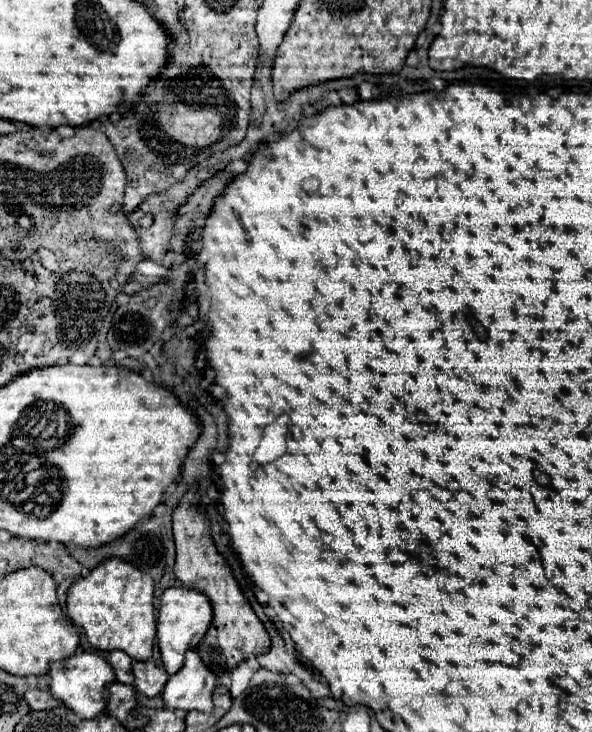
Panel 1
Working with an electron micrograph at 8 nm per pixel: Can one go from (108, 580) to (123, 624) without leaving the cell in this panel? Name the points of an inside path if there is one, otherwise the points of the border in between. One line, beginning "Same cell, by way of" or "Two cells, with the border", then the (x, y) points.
Same cell, by way of (122, 610)

